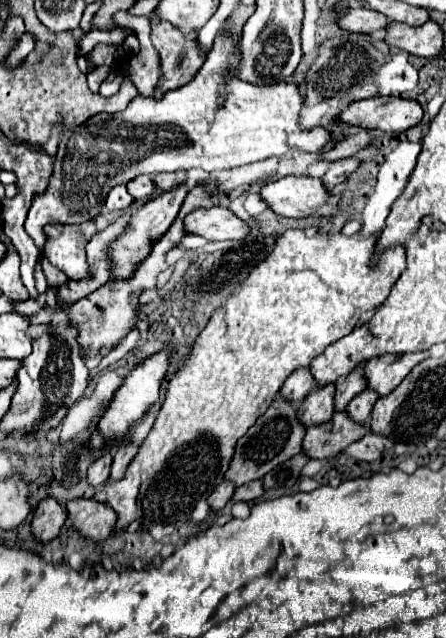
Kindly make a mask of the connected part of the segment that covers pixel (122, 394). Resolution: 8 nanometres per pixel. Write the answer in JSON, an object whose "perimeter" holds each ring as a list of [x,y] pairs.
{"perimeter":[[[166,347],[166,351],[160,351],[156,353],[154,357],[146,359],[144,363],[140,363],[126,379],[124,379],[124,385],[116,391],[114,395],[114,401],[110,405],[110,409],[104,413],[104,417],[100,419],[98,423],[98,431],[92,435],[90,439],[90,447],[94,451],[100,451],[104,441],[108,439],[124,439],[128,435],[128,429],[134,421],[142,419],[142,415],[146,413],[146,409],[158,401],[158,391],[160,391],[160,383],[164,381],[164,375],[166,375],[166,369],[168,369],[168,357],[170,357],[172,349]]]}

